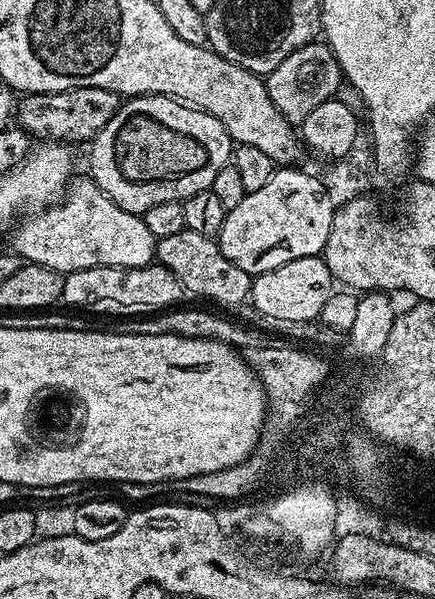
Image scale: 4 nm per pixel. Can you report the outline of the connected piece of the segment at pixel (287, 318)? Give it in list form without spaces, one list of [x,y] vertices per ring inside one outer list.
[[[324,257],[300,258],[291,260],[279,268],[271,268],[271,272],[263,272],[252,279],[249,287],[249,298],[253,306],[265,318],[274,318],[277,322],[309,322],[320,319],[323,303],[327,296],[335,293],[335,279],[331,268],[327,268]]]

